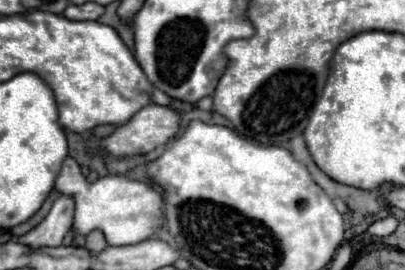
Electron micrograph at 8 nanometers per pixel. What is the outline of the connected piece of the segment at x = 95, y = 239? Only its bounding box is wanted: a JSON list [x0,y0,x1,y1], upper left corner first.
[85,232,107,254]

